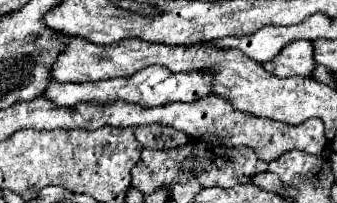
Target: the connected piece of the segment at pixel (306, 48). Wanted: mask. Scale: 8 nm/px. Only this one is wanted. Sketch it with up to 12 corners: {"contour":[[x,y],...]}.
{"contour":[[294,41],[262,65],[276,77],[308,77],[316,63],[310,41]]}

